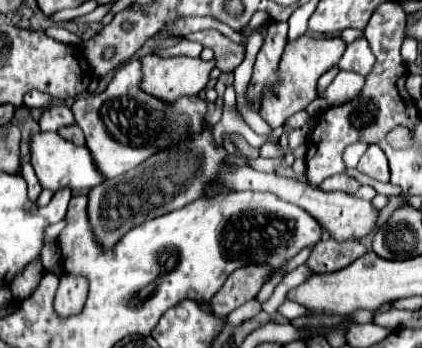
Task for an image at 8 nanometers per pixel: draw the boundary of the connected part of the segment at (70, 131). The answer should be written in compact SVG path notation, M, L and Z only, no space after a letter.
M73 124L73 126L63 126L63 128L59 130L59 134L61 134L65 140L75 142L77 146L83 146L83 142L85 142L81 128L79 128L79 126L75 126L75 124Z

